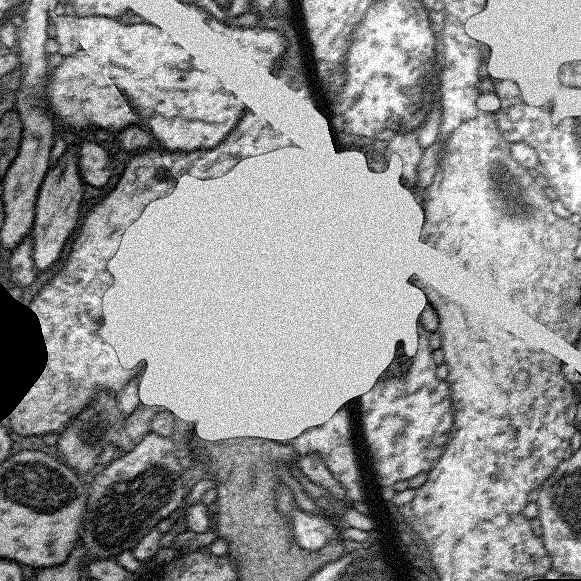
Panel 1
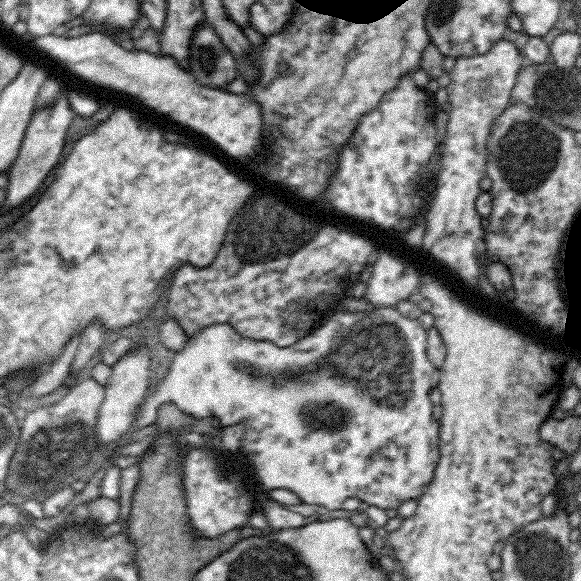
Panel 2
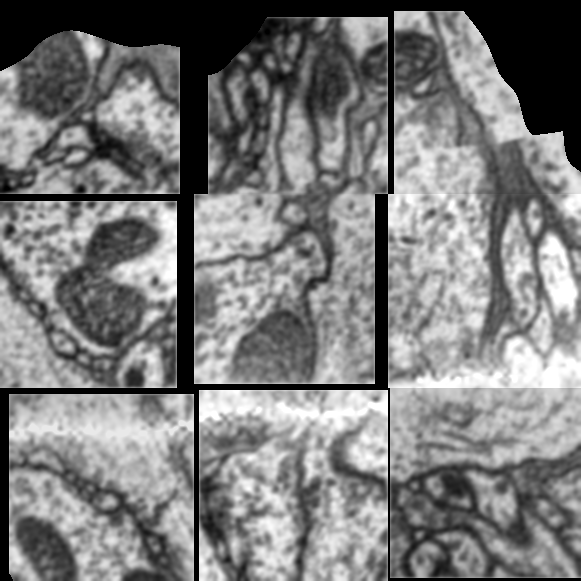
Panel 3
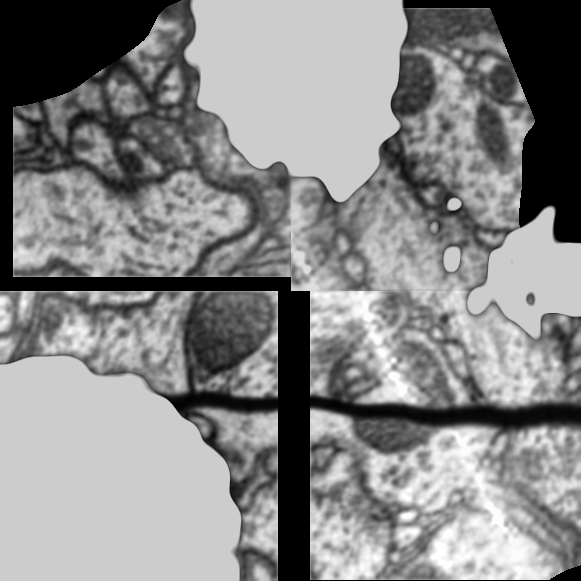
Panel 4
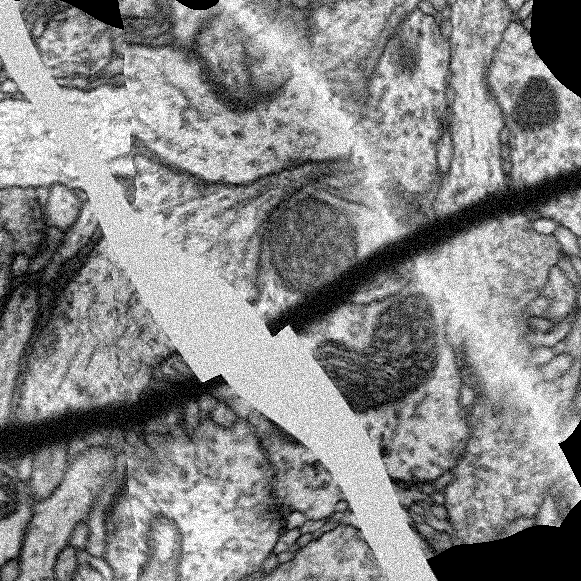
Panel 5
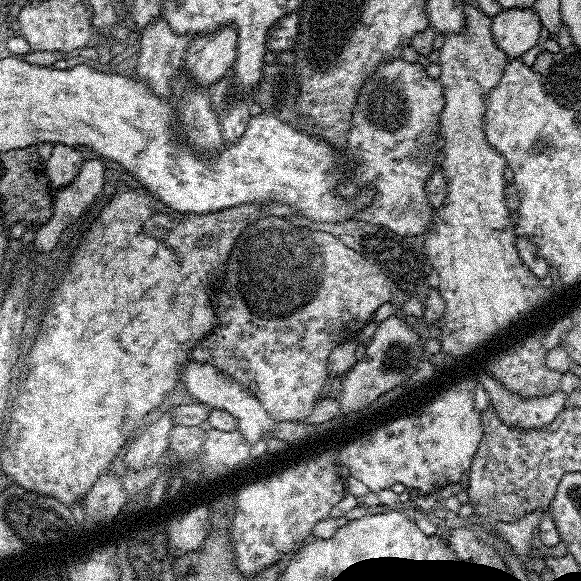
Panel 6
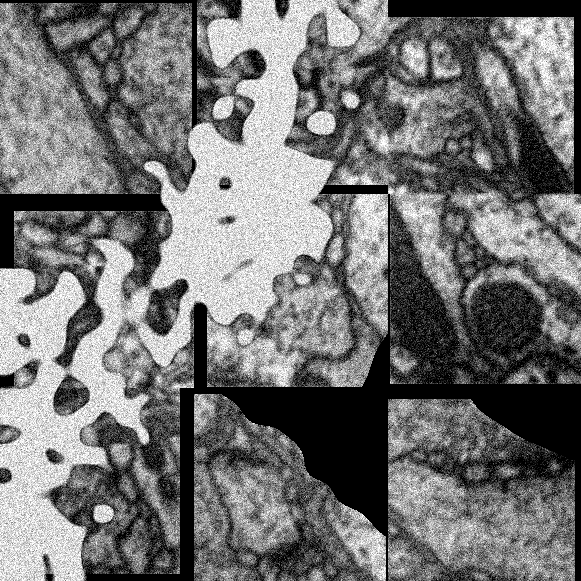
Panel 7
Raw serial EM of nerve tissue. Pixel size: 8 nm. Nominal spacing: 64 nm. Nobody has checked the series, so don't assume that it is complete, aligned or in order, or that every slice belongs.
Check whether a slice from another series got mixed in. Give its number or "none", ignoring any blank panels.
none

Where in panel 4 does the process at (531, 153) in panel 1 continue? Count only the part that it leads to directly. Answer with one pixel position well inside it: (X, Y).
(436, 196)

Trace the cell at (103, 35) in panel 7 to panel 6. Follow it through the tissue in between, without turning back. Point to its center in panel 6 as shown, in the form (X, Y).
(184, 415)

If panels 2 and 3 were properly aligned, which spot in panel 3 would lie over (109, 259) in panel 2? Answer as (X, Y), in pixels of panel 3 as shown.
(402, 240)

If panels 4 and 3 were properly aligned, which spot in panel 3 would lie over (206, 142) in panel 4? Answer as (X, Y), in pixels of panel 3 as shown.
(382, 520)

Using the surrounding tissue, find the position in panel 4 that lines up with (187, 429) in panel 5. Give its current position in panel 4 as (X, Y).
(257, 471)

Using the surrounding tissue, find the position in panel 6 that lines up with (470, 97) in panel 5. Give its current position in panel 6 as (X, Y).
(468, 142)

